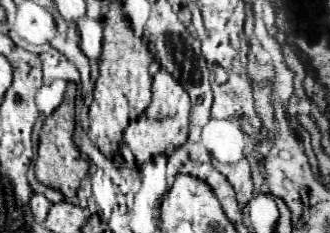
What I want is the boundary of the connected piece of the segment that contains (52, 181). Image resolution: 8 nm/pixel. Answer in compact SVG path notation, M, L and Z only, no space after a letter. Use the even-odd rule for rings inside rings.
M67 83L63 103L43 123L43 129L39 133L39 157L35 161L35 175L39 183L59 189L65 195L65 199L71 199L77 195L81 179L89 173L89 163L81 157L79 149L73 143L73 129L75 129L75 83Z

